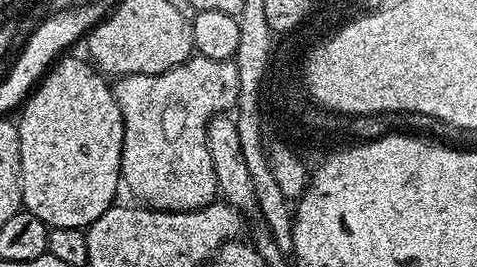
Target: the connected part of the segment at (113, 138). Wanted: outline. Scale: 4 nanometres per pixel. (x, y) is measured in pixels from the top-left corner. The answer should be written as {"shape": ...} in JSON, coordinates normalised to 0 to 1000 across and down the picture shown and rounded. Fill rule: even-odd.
{"shape":[[[143,213],[122,225],[86,292],[42,412],[44,453],[34,457],[44,569],[44,764],[109,854],[178,858],[247,749],[245,693],[249,708],[256,689],[258,438],[231,307],[184,225]]]}

